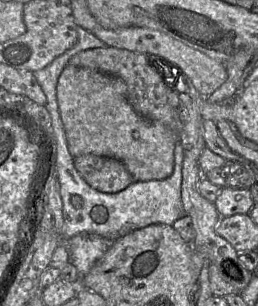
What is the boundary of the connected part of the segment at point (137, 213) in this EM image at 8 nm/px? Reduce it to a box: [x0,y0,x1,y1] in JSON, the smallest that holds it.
[33,25,185,278]

